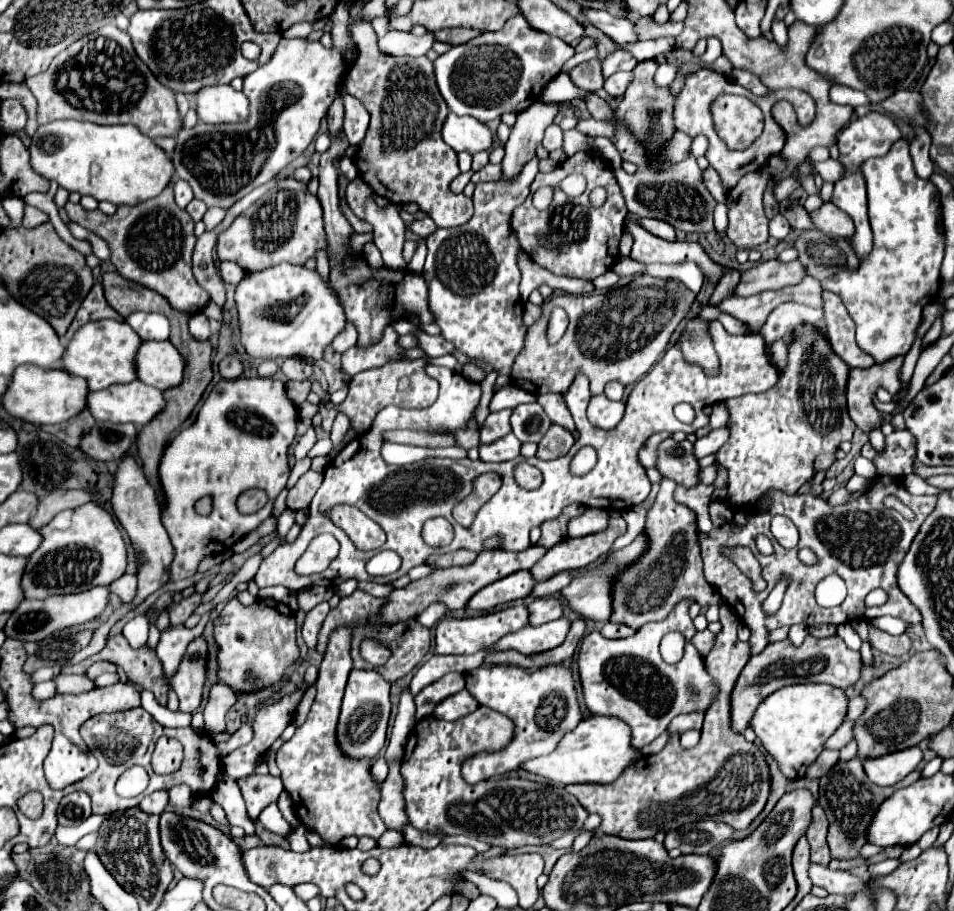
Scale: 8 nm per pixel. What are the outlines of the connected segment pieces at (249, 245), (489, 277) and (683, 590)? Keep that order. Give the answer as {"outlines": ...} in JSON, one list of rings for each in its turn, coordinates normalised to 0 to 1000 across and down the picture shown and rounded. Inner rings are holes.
{"outlines":[[[[303,193],[284,206],[276,217],[265,222],[236,255],[230,257],[227,279],[232,285],[244,285],[255,296],[267,299],[292,288],[320,290],[322,283],[330,283],[330,277],[341,270],[339,233],[332,215],[324,213],[320,202]]],[[[565,176],[552,178],[546,191],[531,202],[529,200],[500,202],[496,213],[496,222],[498,222],[496,239],[479,250],[471,250],[471,252],[460,250],[454,259],[448,261],[450,277],[443,294],[443,305],[448,307],[450,314],[450,338],[456,345],[464,371],[475,375],[477,382],[483,384],[487,391],[492,391],[496,397],[502,397],[527,413],[536,411],[536,400],[544,389],[552,364],[552,360],[546,353],[546,325],[544,325],[546,296],[542,292],[544,268],[542,268],[542,259],[538,259],[538,252],[534,250],[534,235],[538,235],[538,231],[546,226],[555,215],[555,204],[561,191],[565,189],[563,178]]],[[[695,525],[693,538],[687,547],[684,558],[678,562],[676,584],[682,591],[676,610],[661,623],[657,623],[643,648],[643,674],[640,683],[651,683],[670,692],[678,683],[691,683],[705,672],[705,667],[720,656],[731,659],[735,665],[752,663],[754,652],[741,641],[737,632],[735,599],[731,584],[731,564],[720,555],[705,549],[710,531]]]]}

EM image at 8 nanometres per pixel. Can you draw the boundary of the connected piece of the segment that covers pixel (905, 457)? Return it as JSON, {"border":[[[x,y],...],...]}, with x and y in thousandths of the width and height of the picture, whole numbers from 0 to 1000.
{"border":[[[947,470],[947,472],[938,472],[936,476],[932,476],[928,481],[928,496],[919,498],[913,487],[909,485],[903,494],[903,498],[911,505],[917,507],[919,512],[919,520],[934,520],[940,525],[947,525],[951,520],[957,518],[957,505],[961,498],[961,492],[957,487],[957,476]]]}

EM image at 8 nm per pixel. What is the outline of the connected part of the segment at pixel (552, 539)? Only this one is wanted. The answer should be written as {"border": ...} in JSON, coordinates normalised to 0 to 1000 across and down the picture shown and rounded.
{"border":[[[601,553],[601,555],[592,558],[586,569],[575,571],[575,573],[569,573],[569,575],[567,575],[567,591],[565,591],[563,597],[575,604],[575,602],[580,602],[582,597],[586,597],[588,593],[592,593],[592,591],[594,591],[594,575],[596,575],[596,571],[599,571],[601,566],[611,564],[611,560],[613,560],[613,555]]]}

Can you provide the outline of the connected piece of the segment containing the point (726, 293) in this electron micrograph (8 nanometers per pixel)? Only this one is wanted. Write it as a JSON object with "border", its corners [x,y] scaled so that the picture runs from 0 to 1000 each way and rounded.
{"border":[[[766,295],[762,299],[746,323],[743,335],[752,336],[758,329],[768,325],[769,317],[776,308],[776,303],[776,299],[771,295]]]}

